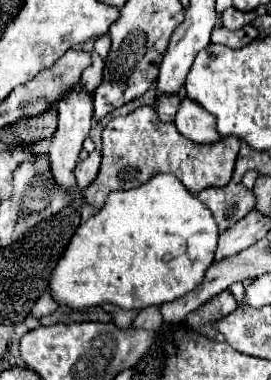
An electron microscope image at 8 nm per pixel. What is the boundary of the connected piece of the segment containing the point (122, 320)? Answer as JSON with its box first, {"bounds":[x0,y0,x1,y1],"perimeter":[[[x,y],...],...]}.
{"bounds":[104,305,138,329],"perimeter":[[[104,305],[104,311],[110,313],[112,323],[120,329],[130,329],[132,321],[136,319],[138,311],[120,311],[120,307],[112,307],[112,305]]]}

